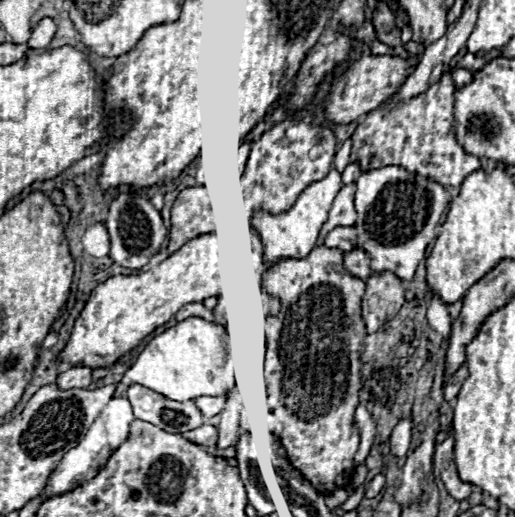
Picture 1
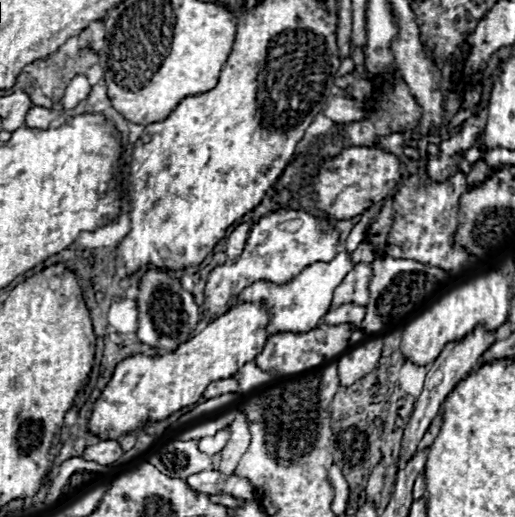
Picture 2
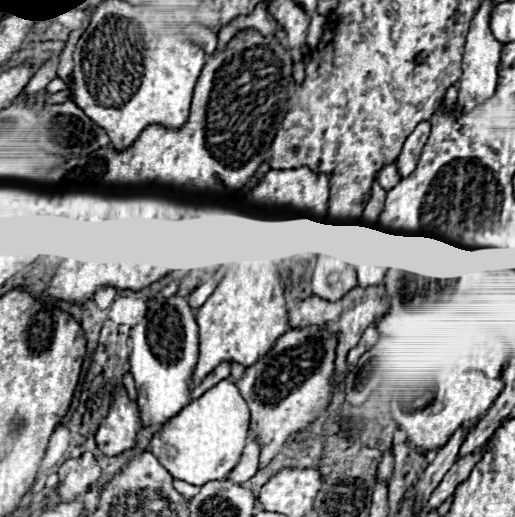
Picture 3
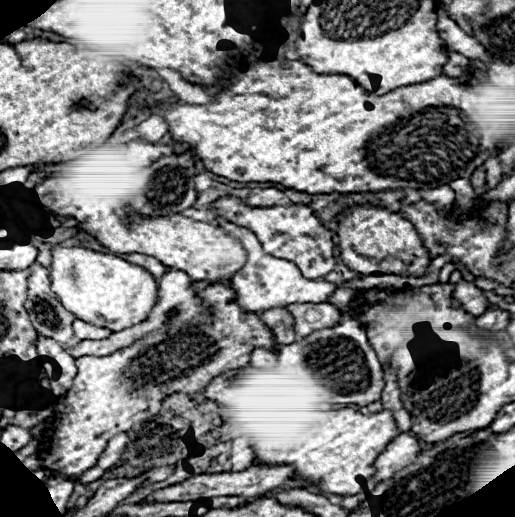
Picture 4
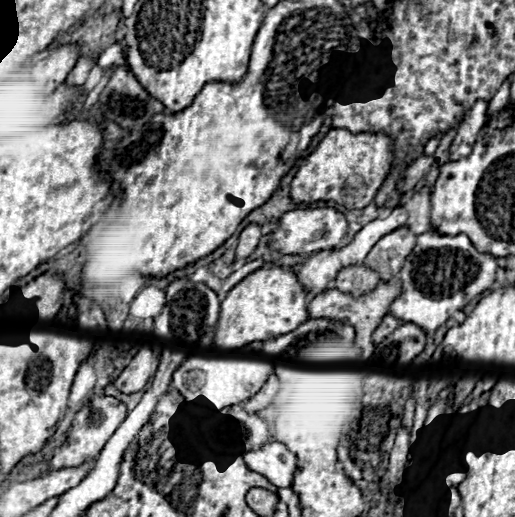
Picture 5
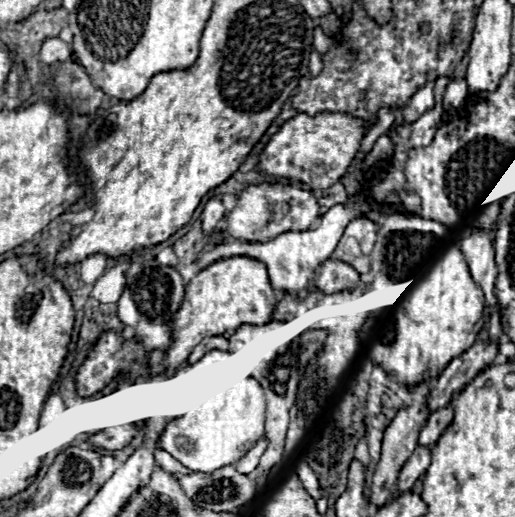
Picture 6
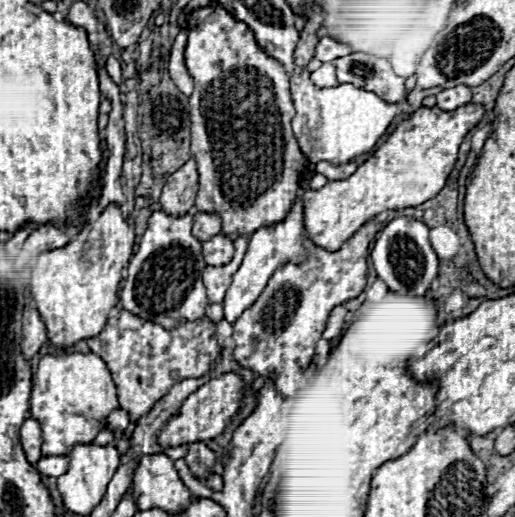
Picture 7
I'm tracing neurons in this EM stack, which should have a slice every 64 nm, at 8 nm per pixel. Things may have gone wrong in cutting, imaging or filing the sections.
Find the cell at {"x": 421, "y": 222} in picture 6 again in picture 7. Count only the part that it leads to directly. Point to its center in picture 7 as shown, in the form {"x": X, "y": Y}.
{"x": 164, "y": 281}

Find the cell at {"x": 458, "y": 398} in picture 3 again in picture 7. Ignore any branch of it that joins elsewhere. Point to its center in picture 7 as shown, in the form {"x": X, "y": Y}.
{"x": 72, "y": 285}

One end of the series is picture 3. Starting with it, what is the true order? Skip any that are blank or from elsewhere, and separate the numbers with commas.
3, 5, 6, 4, 2, 1, 7

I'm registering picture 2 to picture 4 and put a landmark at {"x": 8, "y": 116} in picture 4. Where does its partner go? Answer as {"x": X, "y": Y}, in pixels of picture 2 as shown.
{"x": 16, "y": 403}

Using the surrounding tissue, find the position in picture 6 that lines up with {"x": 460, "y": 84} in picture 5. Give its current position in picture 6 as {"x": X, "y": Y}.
{"x": 417, "y": 68}

